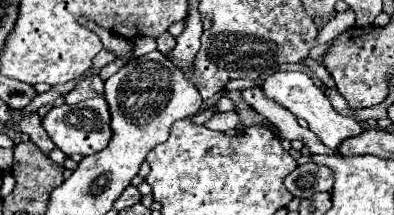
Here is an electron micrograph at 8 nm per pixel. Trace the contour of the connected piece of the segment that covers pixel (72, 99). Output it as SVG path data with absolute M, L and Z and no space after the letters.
M92 75L92 77L84 77L82 81L76 83L76 89L72 89L64 101L68 105L74 105L78 101L84 101L84 99L92 99L92 97L100 97L104 93L104 81L98 77L98 75Z

